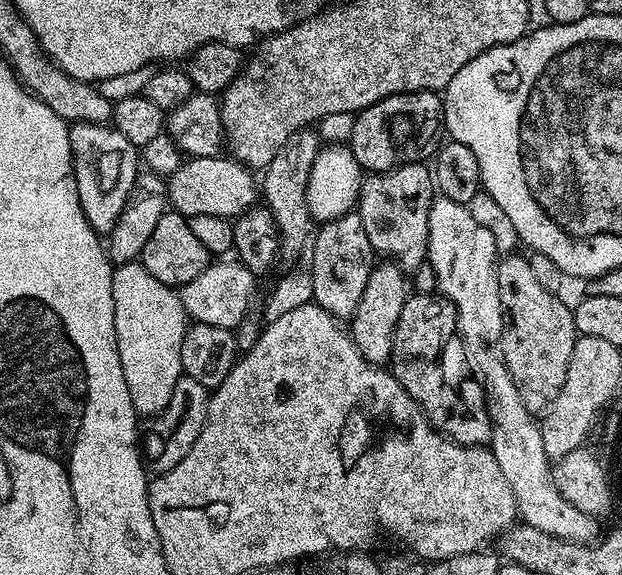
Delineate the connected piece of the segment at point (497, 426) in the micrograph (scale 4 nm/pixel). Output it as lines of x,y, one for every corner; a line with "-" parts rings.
436,195
432,198
432,206
428,212
428,256
427,264
434,267
436,289
447,297
456,308
456,327
460,335
462,357
466,362
469,374
484,388
484,398
488,401
488,414
492,424
492,440
490,448
494,459
498,459
498,467
502,467
502,475
506,475
506,483
510,483
510,491
516,500
516,512
519,520
530,527
538,527
538,531
546,531
546,535
554,535
567,541
583,541
591,543
597,540
597,518
591,517
586,511
578,511
574,503
567,501
558,491
556,481
552,478
553,462
546,455
546,447
542,447
539,420
529,411
526,403
522,403
522,395
518,395
518,387
514,387
514,379
510,379
510,371
504,362
500,335
504,332
504,312
502,299
498,299
498,275
496,267
498,254
494,235
474,219
474,215
466,205
454,203
454,199

